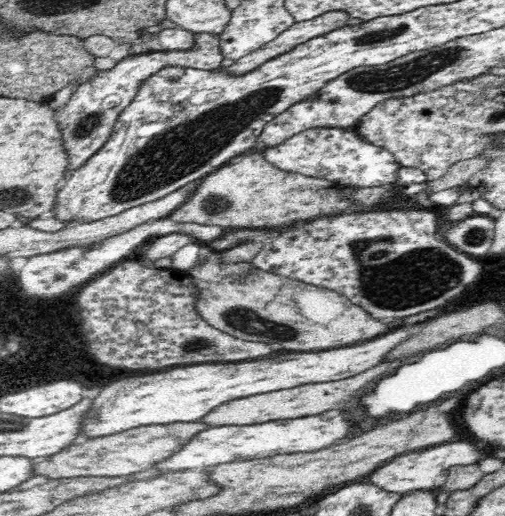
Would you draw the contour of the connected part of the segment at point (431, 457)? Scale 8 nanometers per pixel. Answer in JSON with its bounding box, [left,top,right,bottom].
[365,442,487,493]

